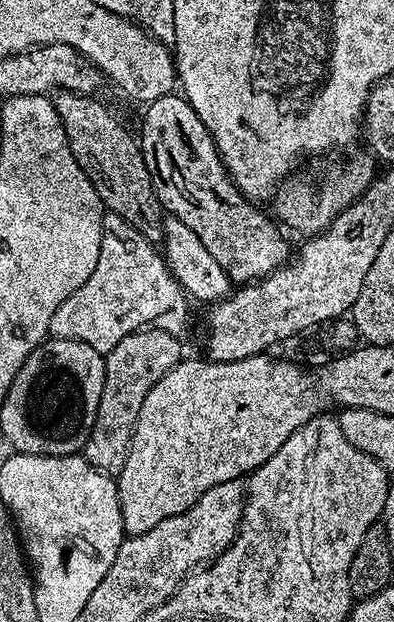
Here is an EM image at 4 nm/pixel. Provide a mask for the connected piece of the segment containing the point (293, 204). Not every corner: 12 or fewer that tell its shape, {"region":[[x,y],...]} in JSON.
{"region":[[368,154],[275,192],[286,228],[324,231],[375,178]]}

